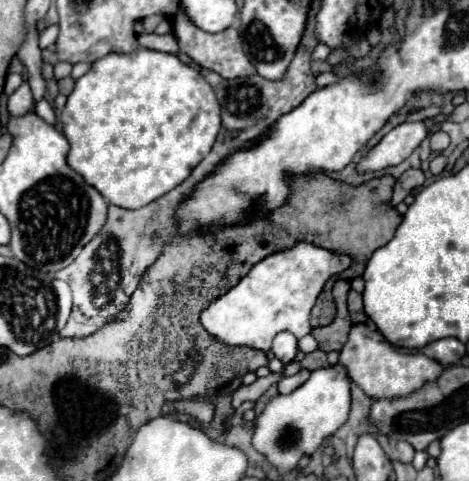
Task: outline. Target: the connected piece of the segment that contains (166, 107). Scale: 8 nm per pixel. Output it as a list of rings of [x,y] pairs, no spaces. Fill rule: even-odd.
[[[138,48],[132,54],[108,54],[100,60],[96,60],[92,64],[92,68],[82,78],[76,80],[76,86],[74,86],[72,94],[68,96],[68,102],[62,110],[62,124],[64,124],[64,136],[70,142],[68,164],[72,166],[72,170],[76,170],[90,186],[94,186],[104,196],[104,200],[108,204],[114,204],[114,206],[120,206],[120,208],[126,208],[126,210],[136,210],[136,208],[142,208],[142,206],[154,202],[156,198],[164,196],[174,186],[184,182],[188,178],[188,174],[192,172],[192,168],[198,166],[208,156],[208,152],[210,152],[210,148],[216,140],[216,134],[220,130],[220,104],[216,100],[212,86],[202,78],[202,74],[196,72],[194,68],[182,64],[178,60],[178,56],[148,50],[148,48]]]

